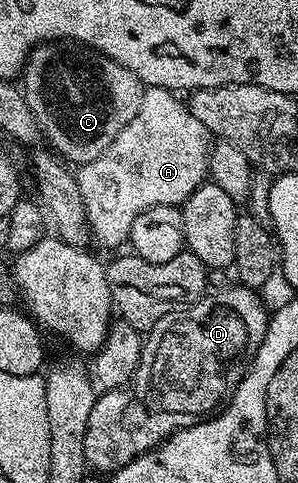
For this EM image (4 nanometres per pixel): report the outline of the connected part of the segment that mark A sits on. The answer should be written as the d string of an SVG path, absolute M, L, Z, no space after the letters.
M147 88L140 99L140 107L136 115L112 139L112 143L96 159L92 159L87 165L77 170L80 199L86 212L86 221L90 225L90 235L95 242L114 249L117 245L125 246L130 240L132 223L136 215L140 215L146 209L157 205L184 204L208 177L206 160L210 158L211 134L206 132L204 123L192 115L189 104L182 101L181 96L175 95L169 89Z

